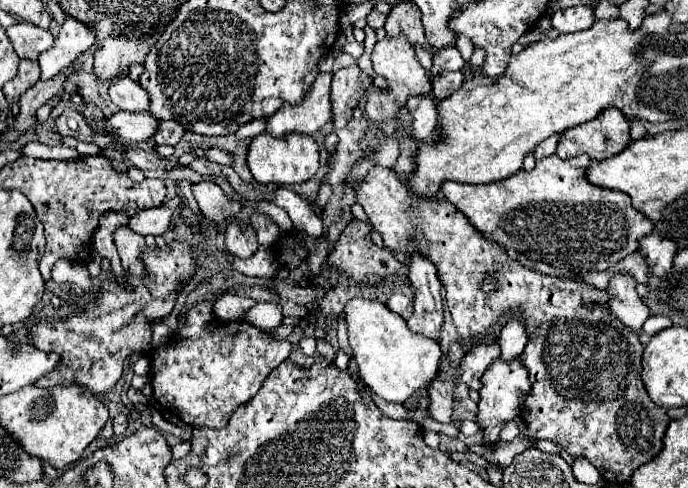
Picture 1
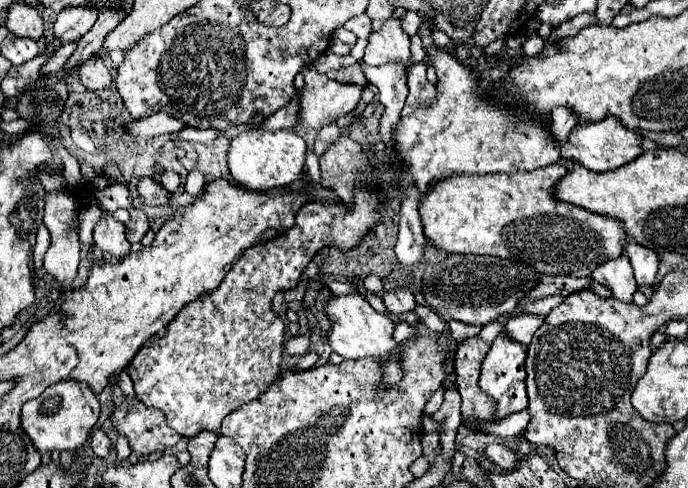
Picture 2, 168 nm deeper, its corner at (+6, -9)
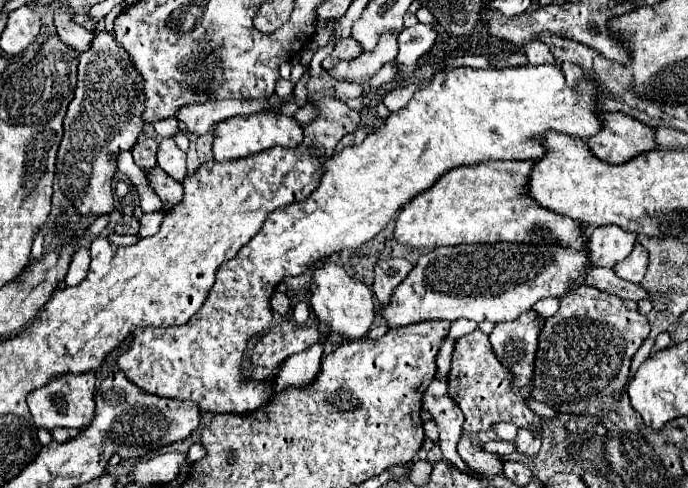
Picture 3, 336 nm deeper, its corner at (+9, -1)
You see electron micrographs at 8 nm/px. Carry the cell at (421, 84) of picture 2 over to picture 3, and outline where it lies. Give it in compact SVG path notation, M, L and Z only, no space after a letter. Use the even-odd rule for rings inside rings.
M413 83L413 87L403 87L399 91L391 91L389 95L383 97L383 103L389 107L389 111L397 111L397 109L401 109L413 97L415 91L417 91L415 83Z

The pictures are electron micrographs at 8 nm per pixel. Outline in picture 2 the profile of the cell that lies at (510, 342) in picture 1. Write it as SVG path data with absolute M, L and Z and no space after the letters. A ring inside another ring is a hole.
M518 315L518 317L508 319L508 323L504 325L504 329L506 329L506 335L508 337L516 339L518 343L530 345L532 335L536 333L536 329L542 323L544 323L544 317L542 315Z

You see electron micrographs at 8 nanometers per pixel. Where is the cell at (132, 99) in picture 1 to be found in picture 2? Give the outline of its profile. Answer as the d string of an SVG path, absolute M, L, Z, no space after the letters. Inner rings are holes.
M90 57L76 67L82 85L90 91L106 91L112 87L112 75L100 57Z

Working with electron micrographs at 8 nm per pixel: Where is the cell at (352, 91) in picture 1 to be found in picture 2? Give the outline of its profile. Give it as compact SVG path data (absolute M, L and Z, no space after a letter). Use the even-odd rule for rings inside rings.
M354 63L350 67L342 67L342 69L336 69L336 71L330 71L328 73L332 79L342 79L342 81L348 81L348 83L368 83L364 73L362 73L362 67L360 63Z

